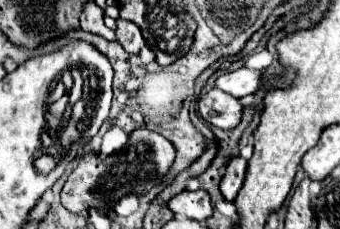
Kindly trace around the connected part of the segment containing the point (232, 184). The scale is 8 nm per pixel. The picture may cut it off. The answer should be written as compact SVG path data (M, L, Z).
M242 157L230 159L226 175L222 177L222 183L220 183L220 191L222 191L226 201L234 201L236 199L242 183L244 183L244 177L246 177L246 165L248 163Z

